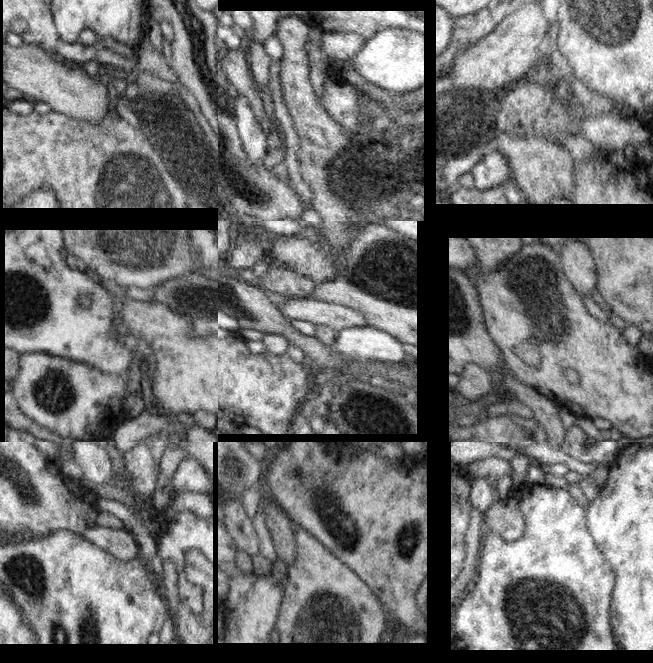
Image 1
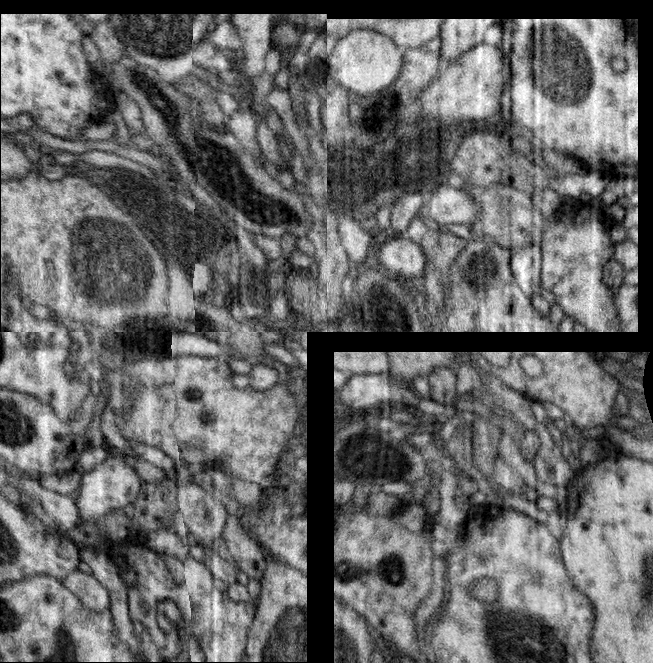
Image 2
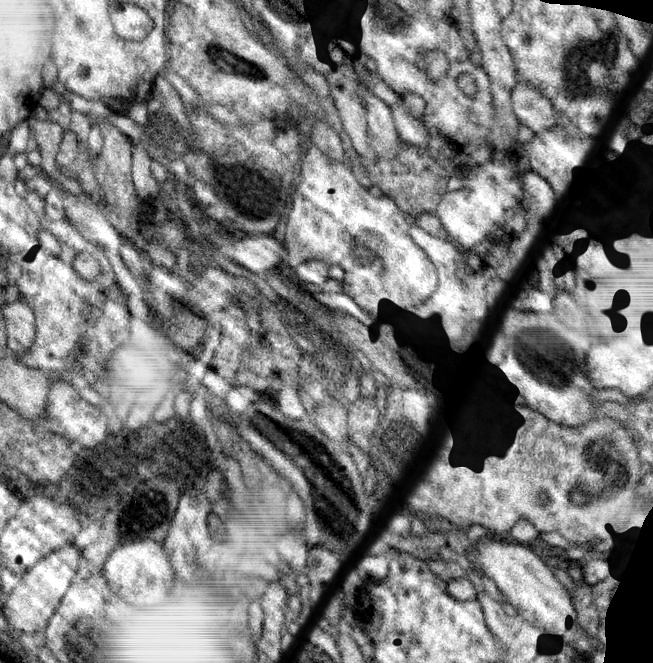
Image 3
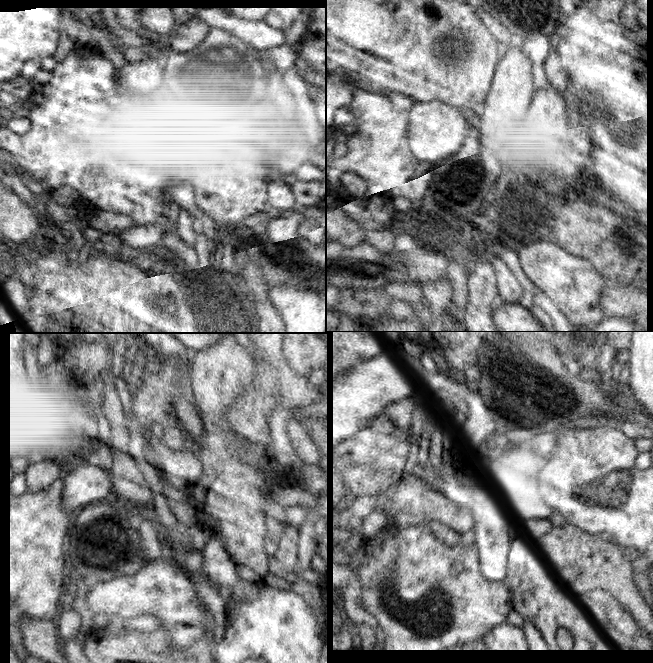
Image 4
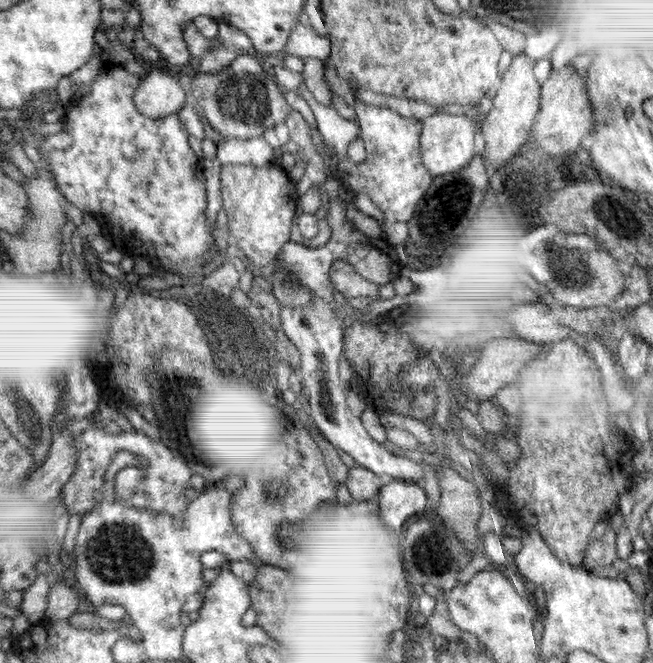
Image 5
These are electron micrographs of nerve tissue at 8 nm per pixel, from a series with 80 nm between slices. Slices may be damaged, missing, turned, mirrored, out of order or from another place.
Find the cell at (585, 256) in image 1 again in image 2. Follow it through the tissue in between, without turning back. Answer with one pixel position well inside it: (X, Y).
(526, 261)

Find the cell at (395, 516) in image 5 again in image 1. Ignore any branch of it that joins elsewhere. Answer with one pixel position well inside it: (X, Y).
(366, 343)

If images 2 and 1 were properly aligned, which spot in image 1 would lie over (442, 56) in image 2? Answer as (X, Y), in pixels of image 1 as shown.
(493, 17)

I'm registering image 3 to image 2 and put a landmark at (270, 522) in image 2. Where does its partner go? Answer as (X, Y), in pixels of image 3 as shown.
(314, 120)

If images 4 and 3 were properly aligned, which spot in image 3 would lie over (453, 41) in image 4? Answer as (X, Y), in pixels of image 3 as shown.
(99, 658)

